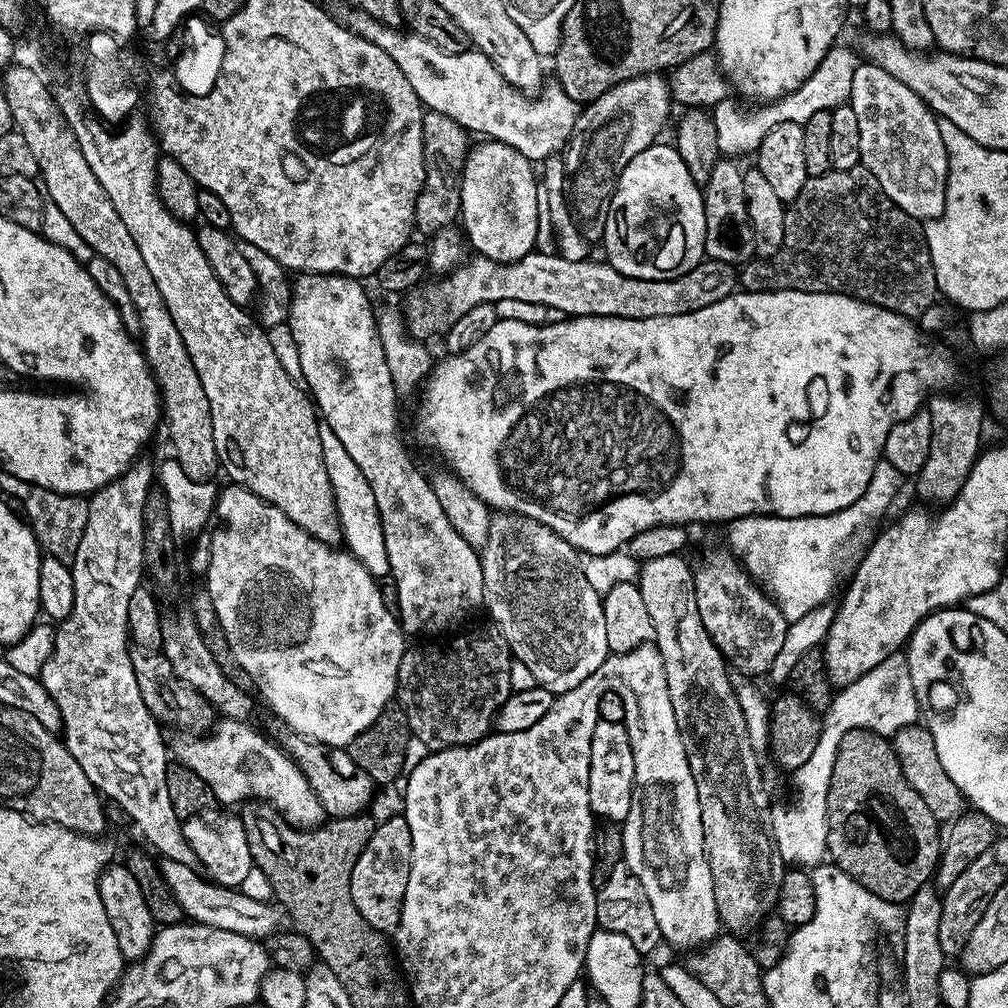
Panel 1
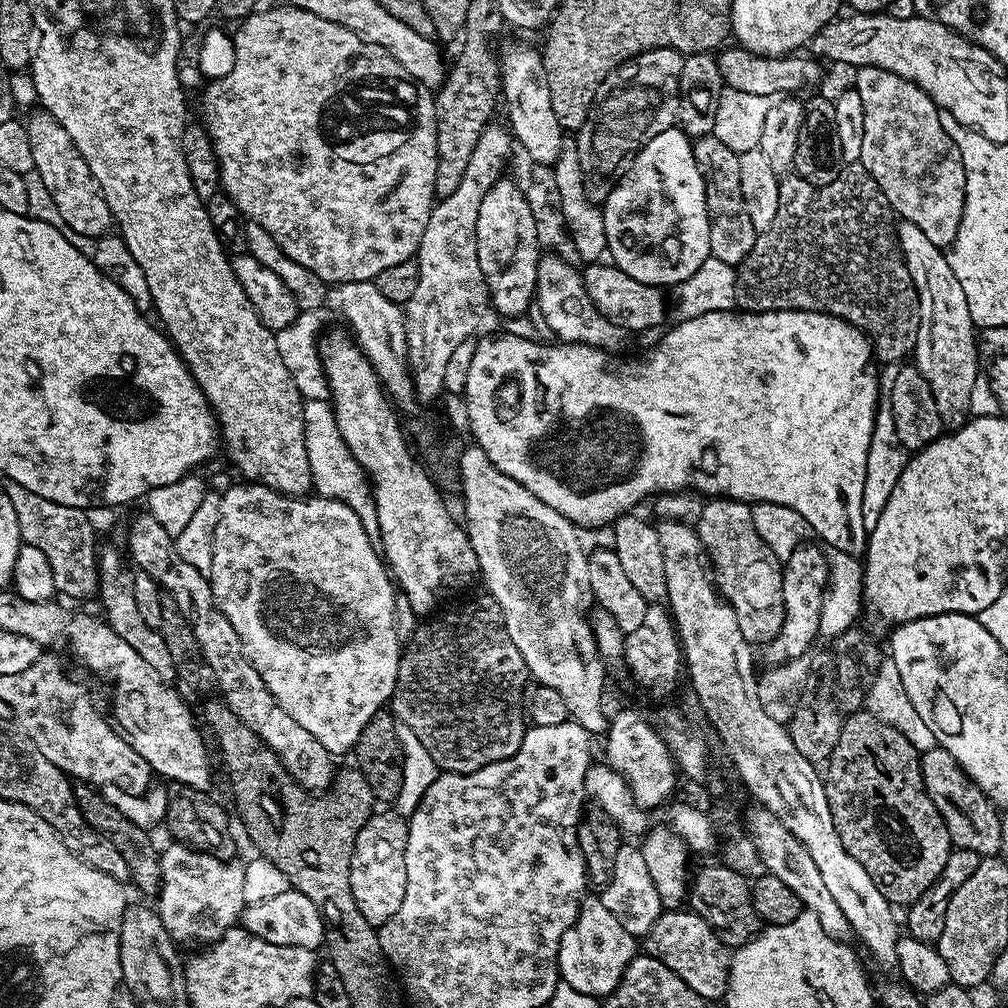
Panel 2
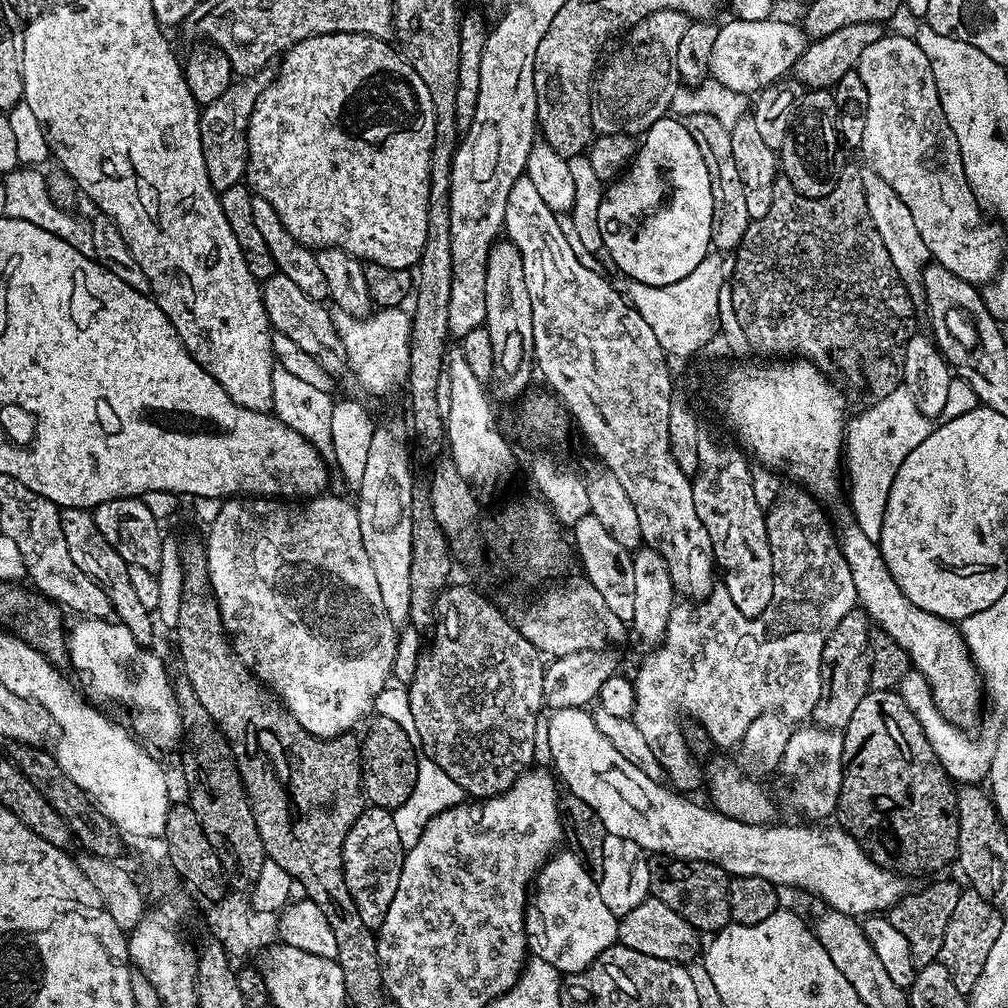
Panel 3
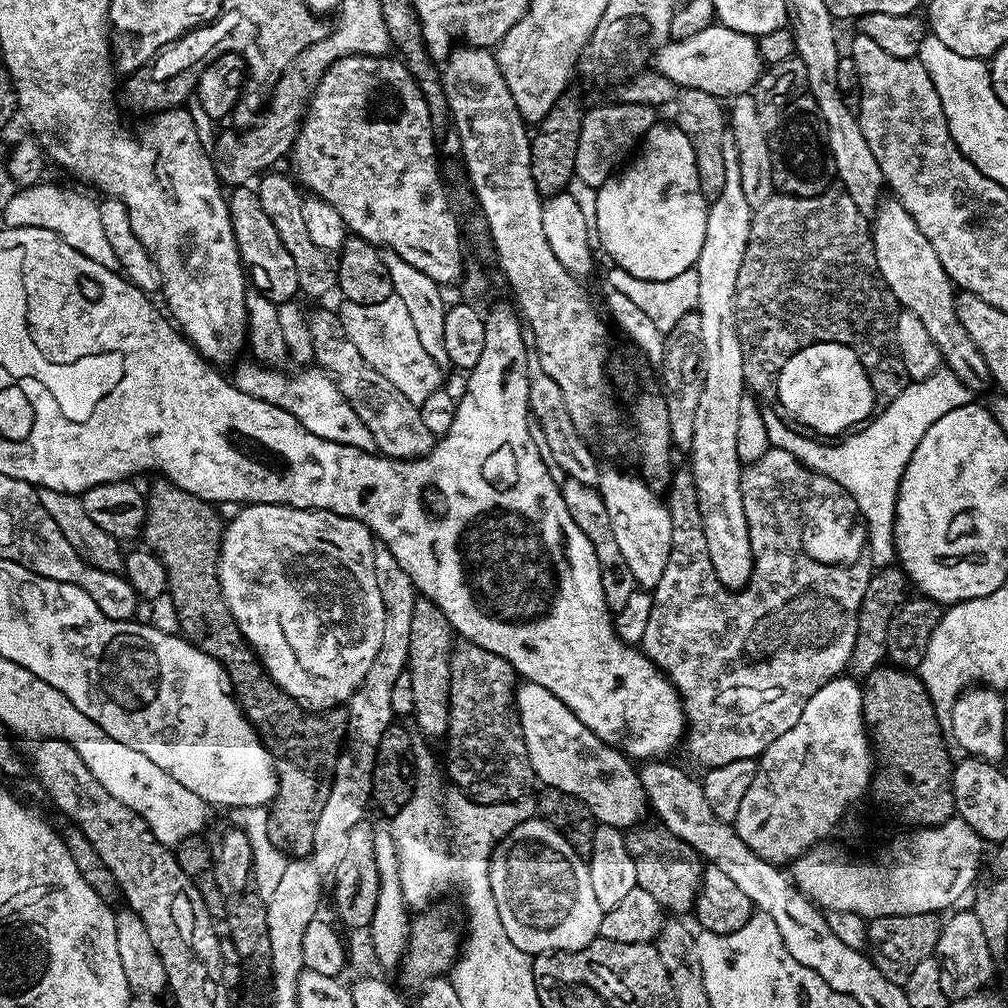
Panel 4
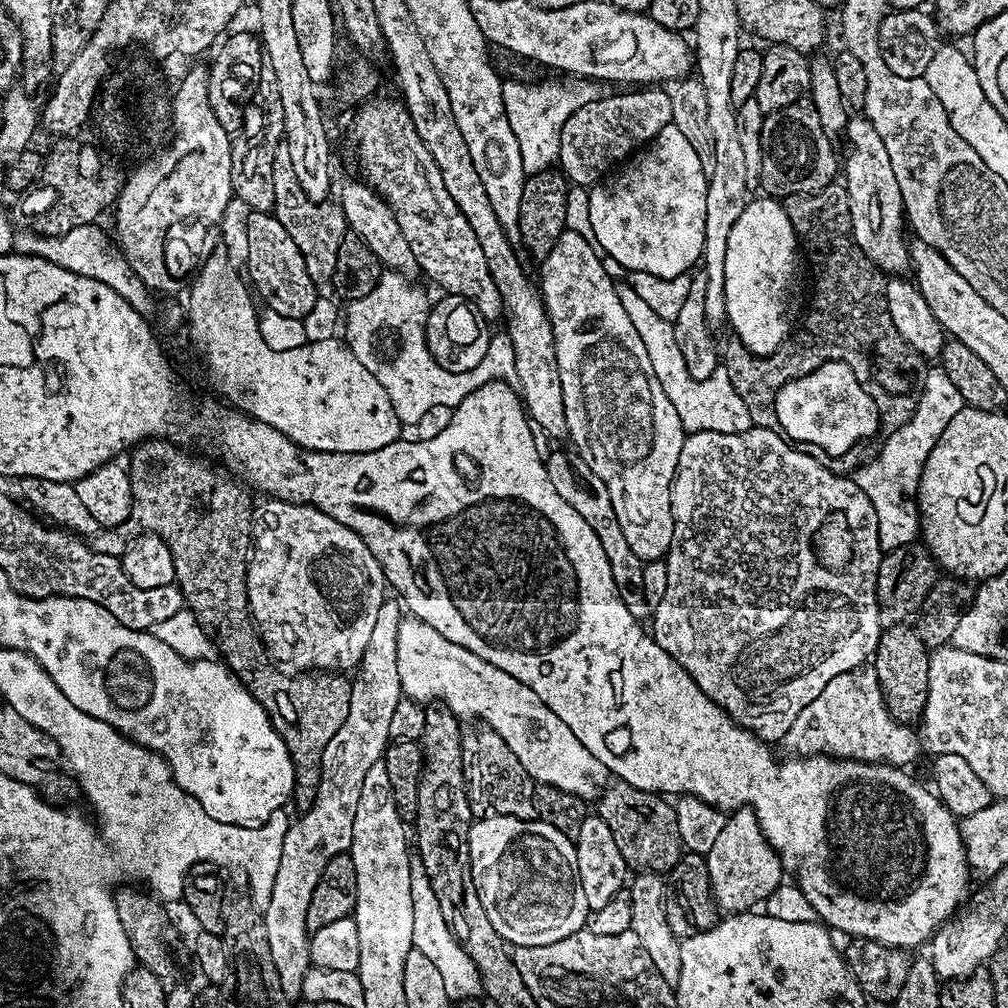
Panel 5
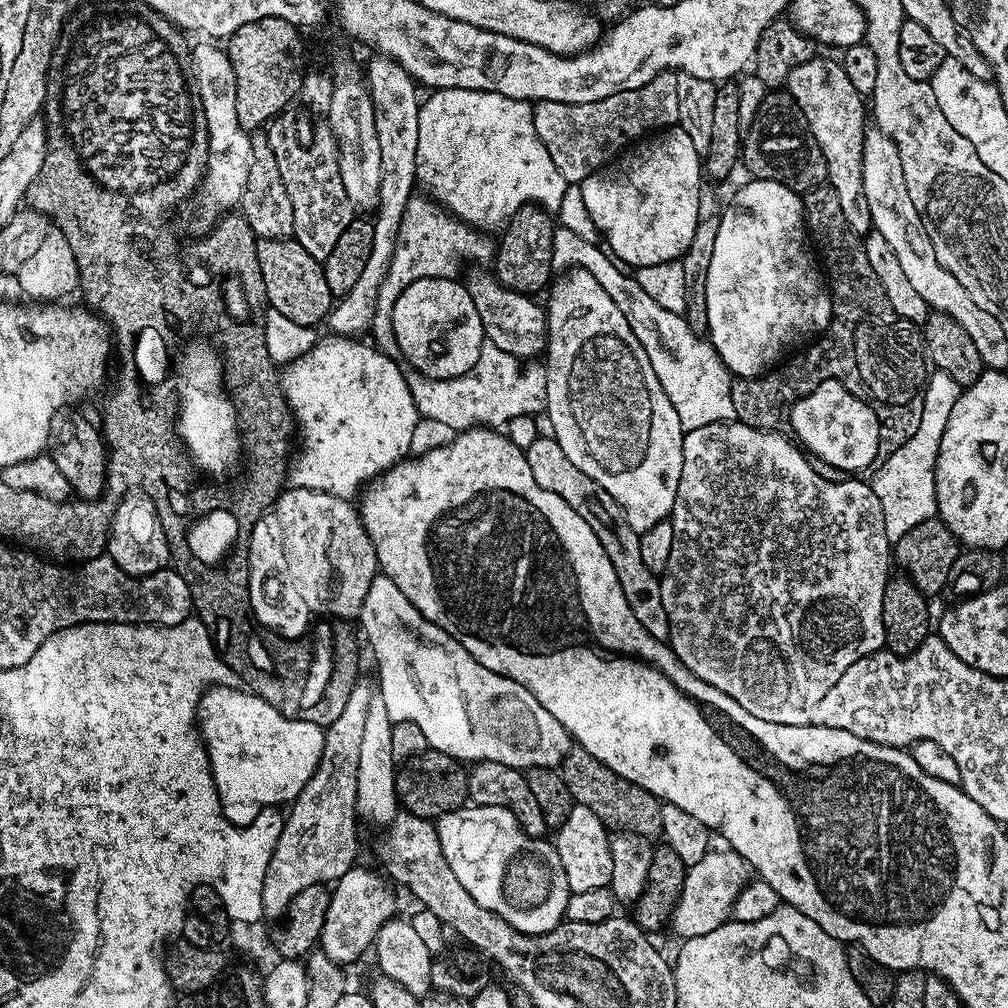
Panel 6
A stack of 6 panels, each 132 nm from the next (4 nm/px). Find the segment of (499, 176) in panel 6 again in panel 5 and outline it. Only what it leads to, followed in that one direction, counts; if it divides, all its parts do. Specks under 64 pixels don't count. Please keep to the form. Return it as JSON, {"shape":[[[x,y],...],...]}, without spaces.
{"shape":[[[578,78],[571,82],[570,85],[560,82],[530,84],[520,80],[508,79],[502,82],[503,104],[507,120],[518,140],[524,171],[529,175],[547,171],[559,161],[562,126],[578,110],[592,102],[603,99],[606,94],[601,81],[591,78]]]}

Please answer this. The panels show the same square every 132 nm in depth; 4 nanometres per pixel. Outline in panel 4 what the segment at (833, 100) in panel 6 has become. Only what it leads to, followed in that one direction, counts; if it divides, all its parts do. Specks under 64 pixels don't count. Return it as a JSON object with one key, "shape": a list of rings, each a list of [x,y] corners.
{"shape":[[[895,198],[885,199],[879,205],[870,227],[880,276],[894,294],[897,305],[905,312],[918,314],[930,338],[934,338],[934,346],[938,346],[943,367],[953,372],[969,390],[979,394],[990,384],[992,371],[986,366],[986,358],[982,358],[974,346],[974,338],[970,338],[960,324],[956,313],[957,289],[949,280],[942,262],[938,262],[938,254],[934,254],[930,238],[918,230],[918,222],[906,214]]]}

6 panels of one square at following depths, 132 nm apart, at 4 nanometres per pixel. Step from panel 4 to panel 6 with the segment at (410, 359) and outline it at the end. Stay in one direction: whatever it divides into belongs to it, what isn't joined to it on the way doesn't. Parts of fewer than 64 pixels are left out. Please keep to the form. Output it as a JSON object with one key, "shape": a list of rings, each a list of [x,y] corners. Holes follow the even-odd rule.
{"shape":[[[416,194],[406,203],[401,229],[398,230],[396,249],[389,270],[385,274],[385,280],[378,290],[377,308],[373,316],[370,336],[373,336],[371,339],[375,347],[389,354],[397,351],[392,329],[392,311],[402,290],[406,290],[415,280],[422,278],[459,277],[460,263],[463,260],[472,260],[475,256],[484,256],[488,252],[487,246],[472,233],[475,231],[469,230],[456,216],[449,214],[431,199],[428,200],[423,200],[420,194]],[[485,342],[480,348],[474,371],[449,380],[431,380],[412,370],[407,373],[408,385],[421,417],[443,421],[458,434],[477,426],[499,429],[504,426],[500,424],[508,424],[519,416],[535,418],[547,409],[548,369],[543,363],[536,363],[540,362],[535,359],[522,361],[514,354],[506,354],[506,350],[498,350],[498,346]]]}

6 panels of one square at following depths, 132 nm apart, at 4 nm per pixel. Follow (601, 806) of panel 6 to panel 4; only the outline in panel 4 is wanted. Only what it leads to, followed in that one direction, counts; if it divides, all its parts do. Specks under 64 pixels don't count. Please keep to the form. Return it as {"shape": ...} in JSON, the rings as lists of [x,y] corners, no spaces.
{"shape":[[[636,826],[625,835],[626,850],[634,860],[636,887],[646,890],[654,897],[660,907],[672,914],[691,913],[700,889],[700,877],[704,875],[705,865],[689,844],[682,842],[663,826],[644,828]]]}

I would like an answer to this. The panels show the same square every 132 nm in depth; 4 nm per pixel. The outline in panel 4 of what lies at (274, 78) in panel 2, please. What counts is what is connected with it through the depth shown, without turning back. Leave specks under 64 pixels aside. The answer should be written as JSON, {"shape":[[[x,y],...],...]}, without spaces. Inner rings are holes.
{"shape":[[[357,54],[343,56],[329,66],[324,73],[322,92],[332,97],[329,100],[317,99],[314,104],[317,116],[312,124],[310,120],[300,125],[300,133],[292,143],[290,153],[290,160],[296,163],[294,176],[305,189],[309,188],[307,191],[311,195],[326,201],[338,210],[338,214],[342,214],[342,222],[351,235],[360,236],[381,250],[398,254],[398,258],[410,262],[414,270],[422,270],[422,274],[434,278],[438,285],[447,286],[456,279],[457,283],[466,272],[464,244],[460,241],[460,224],[455,214],[448,212],[448,196],[444,193],[440,168],[436,165],[437,141],[432,133],[427,104],[406,64],[396,58],[384,59],[388,58]],[[380,80],[388,80],[388,84],[392,84],[392,88],[400,88],[400,92],[409,92],[404,99],[405,112],[399,127],[396,124],[368,124],[366,121],[364,101],[372,90],[372,84],[380,84]]]}

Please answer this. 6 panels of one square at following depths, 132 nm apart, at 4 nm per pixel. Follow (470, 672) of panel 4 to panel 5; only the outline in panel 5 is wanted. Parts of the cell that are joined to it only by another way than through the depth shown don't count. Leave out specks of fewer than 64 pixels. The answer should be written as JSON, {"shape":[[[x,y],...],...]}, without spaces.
{"shape":[[[472,726],[480,728],[467,729],[462,738],[462,770],[466,782],[466,794],[472,807],[473,817],[482,816],[513,816],[519,820],[534,820],[536,815],[536,781],[530,773],[518,762],[514,750],[502,742],[502,738],[492,728],[487,726]]]}

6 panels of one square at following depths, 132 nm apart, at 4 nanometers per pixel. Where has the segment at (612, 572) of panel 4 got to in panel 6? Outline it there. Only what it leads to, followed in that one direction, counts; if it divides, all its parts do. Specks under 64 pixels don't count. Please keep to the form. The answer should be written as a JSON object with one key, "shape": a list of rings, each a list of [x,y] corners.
{"shape":[[[536,436],[532,445],[527,445],[526,455],[530,462],[530,474],[534,474],[534,482],[542,486],[542,490],[550,490],[550,494],[558,494],[570,510],[582,514],[598,534],[598,542],[606,550],[606,558],[610,558],[610,566],[614,566],[614,574],[618,574],[618,586],[622,586],[622,594],[626,594],[626,602],[630,602],[630,610],[634,610],[634,618],[646,626],[646,630],[654,638],[667,641],[668,619],[666,618],[666,606],[662,606],[662,590],[660,589],[660,576],[651,572],[642,562],[642,546],[640,545],[641,533],[635,532],[628,525],[628,517],[620,509],[620,503],[614,497],[602,490],[594,478],[582,474],[566,453],[562,446],[550,436]]]}

